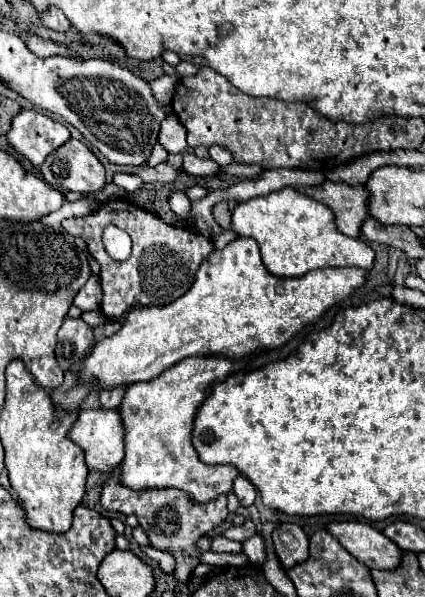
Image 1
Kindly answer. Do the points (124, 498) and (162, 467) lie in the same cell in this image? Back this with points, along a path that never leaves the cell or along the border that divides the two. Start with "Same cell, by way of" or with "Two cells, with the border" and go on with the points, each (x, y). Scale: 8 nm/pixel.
Two cells, with the border (119, 468), (120, 483), (124, 487), (132, 489), (132, 491), (167, 488), (180, 489), (194, 503), (201, 504), (209, 503), (222, 495), (226, 496)

